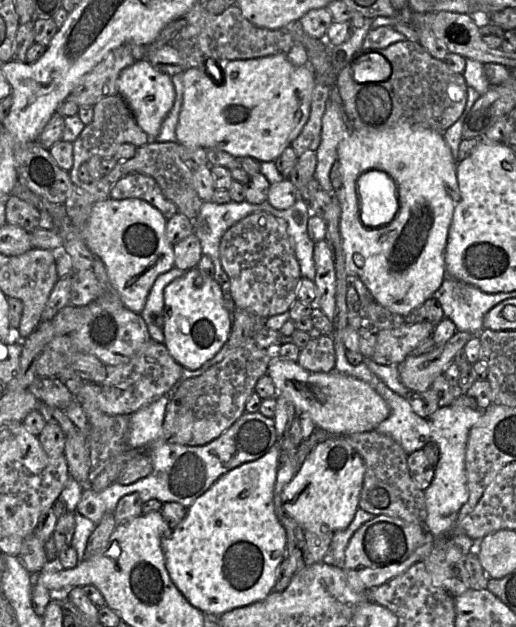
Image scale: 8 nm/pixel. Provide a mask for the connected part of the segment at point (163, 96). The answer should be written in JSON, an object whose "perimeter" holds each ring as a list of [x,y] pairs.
{"perimeter":[[[147,59],[137,60],[123,69],[116,81],[118,95],[128,104],[136,123],[146,132],[148,142],[153,142],[159,134],[164,118],[175,100],[175,89],[170,76],[158,72]]]}

